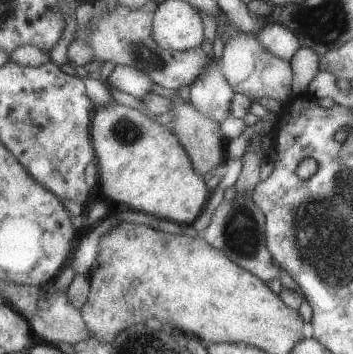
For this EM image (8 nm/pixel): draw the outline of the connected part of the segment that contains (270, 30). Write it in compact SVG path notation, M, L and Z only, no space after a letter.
M268 22L266 28L262 28L262 32L257 36L258 42L262 42L262 46L284 60L289 61L301 47L298 36L284 24L280 22Z

